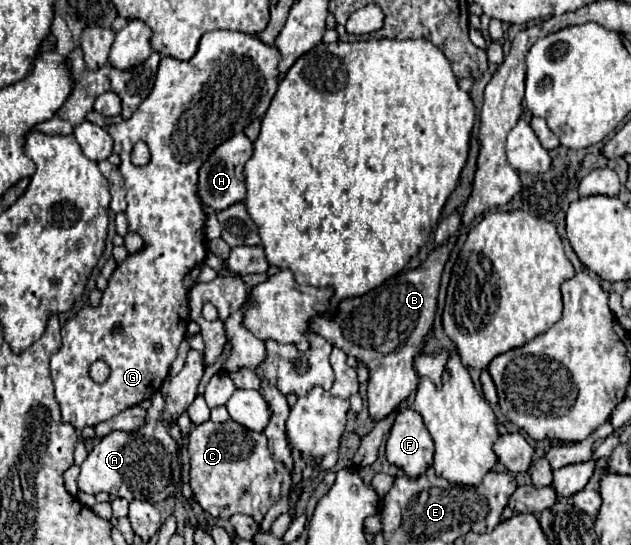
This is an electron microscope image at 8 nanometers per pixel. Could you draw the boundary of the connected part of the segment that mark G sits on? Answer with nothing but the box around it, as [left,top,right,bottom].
[50,30,278,430]

